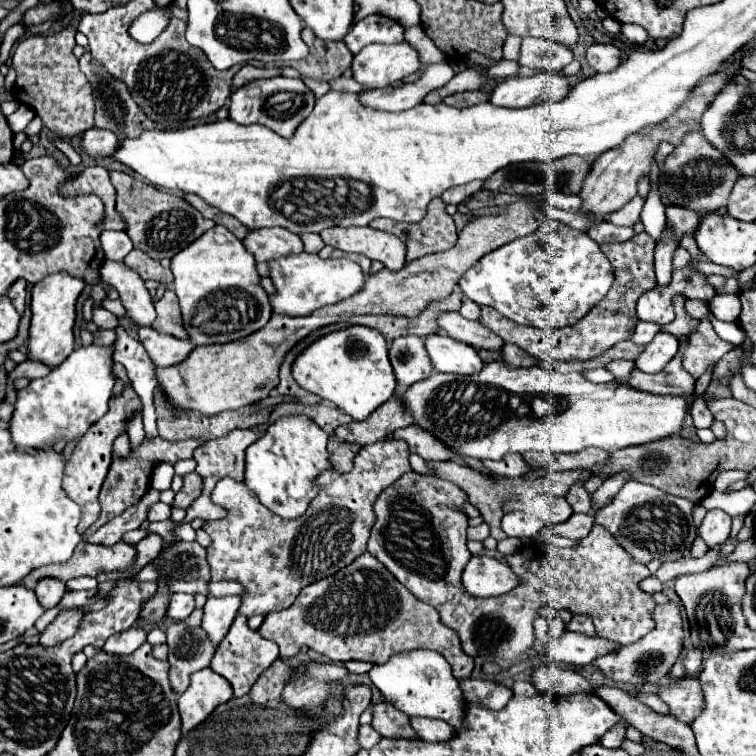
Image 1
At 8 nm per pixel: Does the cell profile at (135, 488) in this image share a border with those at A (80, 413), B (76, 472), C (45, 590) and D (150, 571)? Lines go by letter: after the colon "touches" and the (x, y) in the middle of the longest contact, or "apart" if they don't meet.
A: apart
B: touches (98, 494)
C: apart
D: apart

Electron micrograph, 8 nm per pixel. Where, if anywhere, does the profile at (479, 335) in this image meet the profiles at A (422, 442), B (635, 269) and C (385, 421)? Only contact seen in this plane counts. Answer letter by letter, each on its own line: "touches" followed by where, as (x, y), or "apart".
A: apart
B: touches (492, 331)
C: apart

